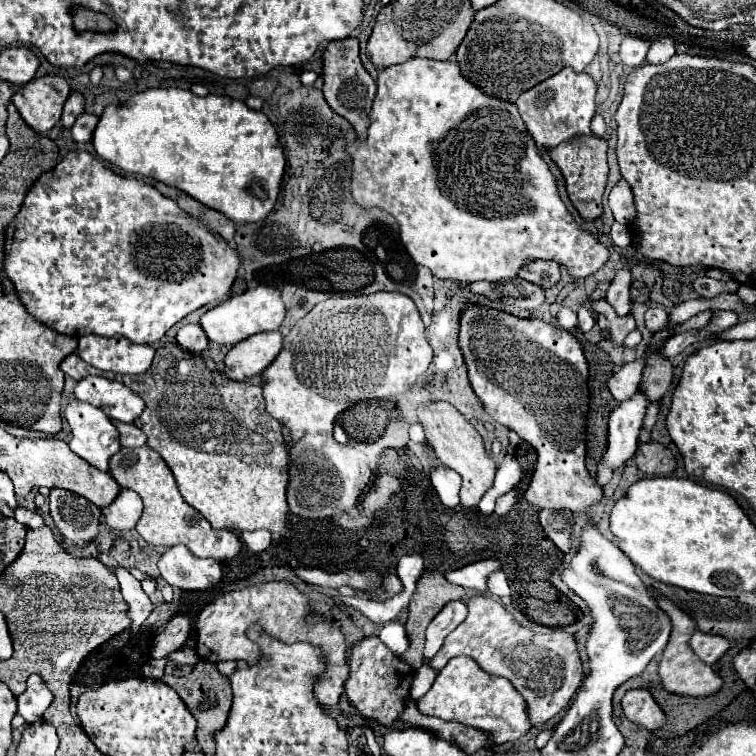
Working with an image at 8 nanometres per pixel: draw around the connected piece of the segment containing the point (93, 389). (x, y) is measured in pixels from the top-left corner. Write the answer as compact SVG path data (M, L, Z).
M87 376L79 380L75 386L75 398L103 410L107 418L127 424L141 416L145 408L145 402L123 382L107 380L103 376Z

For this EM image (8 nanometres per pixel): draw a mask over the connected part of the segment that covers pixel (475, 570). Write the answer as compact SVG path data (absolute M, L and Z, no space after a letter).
M481 560L481 562L473 562L469 566L463 566L459 570L453 570L449 574L445 574L445 578L453 584L465 586L465 588L473 588L479 592L487 592L487 578L489 574L501 570L501 562L499 560Z

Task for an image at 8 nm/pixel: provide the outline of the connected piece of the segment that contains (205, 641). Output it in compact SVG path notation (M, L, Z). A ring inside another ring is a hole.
M265 582L255 584L243 590L226 592L207 604L197 616L195 629L197 632L197 654L207 662L221 660L243 660L247 664L259 662L259 646L247 638L247 630L251 624L259 624L263 632L271 634L271 638L279 642L311 642L321 648L321 658L325 662L325 672L315 680L313 696L319 704L337 704L343 694L343 684L347 680L347 662L345 662L345 634L337 626L335 620L309 622L309 616L315 610L311 608L309 598L291 582Z

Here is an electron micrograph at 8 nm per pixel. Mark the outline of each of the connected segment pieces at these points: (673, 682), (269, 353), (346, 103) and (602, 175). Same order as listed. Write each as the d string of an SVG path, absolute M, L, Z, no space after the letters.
M657 598L657 604L665 610L665 614L671 618L673 630L671 630L671 638L663 650L663 658L659 662L659 678L663 682L663 688L671 694L679 694L679 696L691 696L691 698L705 698L705 696L713 696L715 692L721 690L721 676L713 672L713 668L705 662L701 662L693 650L689 648L689 636L695 632L695 622L683 614L679 608L675 608L669 600L665 598Z
M263 332L235 344L225 356L223 376L233 382L261 376L283 348L281 332Z
M343 38L343 40L333 40L327 44L323 52L323 94L331 110L335 110L339 116L343 116L347 122L357 132L359 140L367 138L367 128L369 128L369 112L371 104L377 92L375 80L369 76L369 72L363 68L361 58L359 58L359 40L357 38Z
M575 136L551 150L551 160L561 168L565 176L569 198L585 220L597 220L603 212L601 198L607 186L607 172L609 172L605 154L607 154L607 140L599 136Z

